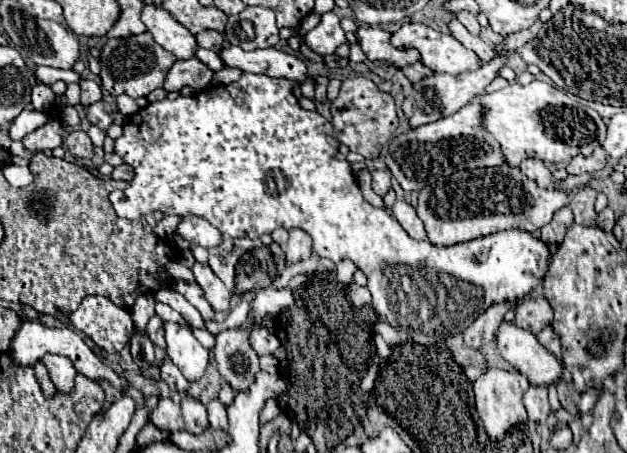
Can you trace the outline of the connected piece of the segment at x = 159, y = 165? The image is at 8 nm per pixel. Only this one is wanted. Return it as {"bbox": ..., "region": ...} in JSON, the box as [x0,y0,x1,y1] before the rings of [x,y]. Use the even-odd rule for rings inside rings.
{"bbox":[111,72,553,344],"region":[[[243,72],[241,78],[229,86],[215,86],[215,88],[207,88],[195,96],[177,96],[175,100],[161,100],[161,102],[153,102],[147,104],[145,108],[141,108],[137,114],[129,116],[125,122],[125,132],[121,138],[115,140],[115,152],[119,156],[123,156],[125,164],[133,166],[135,170],[135,178],[131,180],[131,184],[125,188],[125,194],[117,196],[111,200],[117,216],[127,218],[127,220],[135,220],[143,214],[149,212],[163,212],[163,214],[179,214],[179,216],[201,216],[205,220],[209,220],[209,224],[213,224],[221,234],[229,234],[233,238],[259,238],[263,234],[271,234],[275,228],[301,228],[305,230],[311,240],[313,240],[313,252],[319,254],[321,258],[329,258],[335,264],[343,258],[353,260],[359,270],[363,270],[369,278],[367,288],[373,294],[373,308],[387,318],[387,322],[397,328],[403,336],[407,336],[409,340],[417,342],[417,344],[435,344],[439,340],[445,340],[451,334],[463,332],[481,312],[485,312],[491,304],[497,302],[505,302],[505,300],[517,300],[517,298],[525,298],[547,274],[549,264],[551,264],[551,256],[553,256],[553,246],[543,242],[541,238],[535,238],[531,232],[521,232],[521,230],[507,230],[507,232],[497,232],[491,236],[483,236],[477,240],[469,240],[469,242],[461,242],[455,246],[447,246],[447,248],[439,248],[435,244],[431,244],[429,240],[413,240],[403,228],[401,224],[389,216],[385,210],[371,206],[363,194],[361,188],[357,186],[357,180],[351,172],[351,164],[345,160],[337,160],[337,148],[339,142],[333,138],[333,126],[317,112],[309,112],[303,110],[297,102],[297,98],[293,96],[291,88],[297,86],[293,80],[287,78],[271,78],[271,76],[263,76],[263,74],[249,74]]]}

